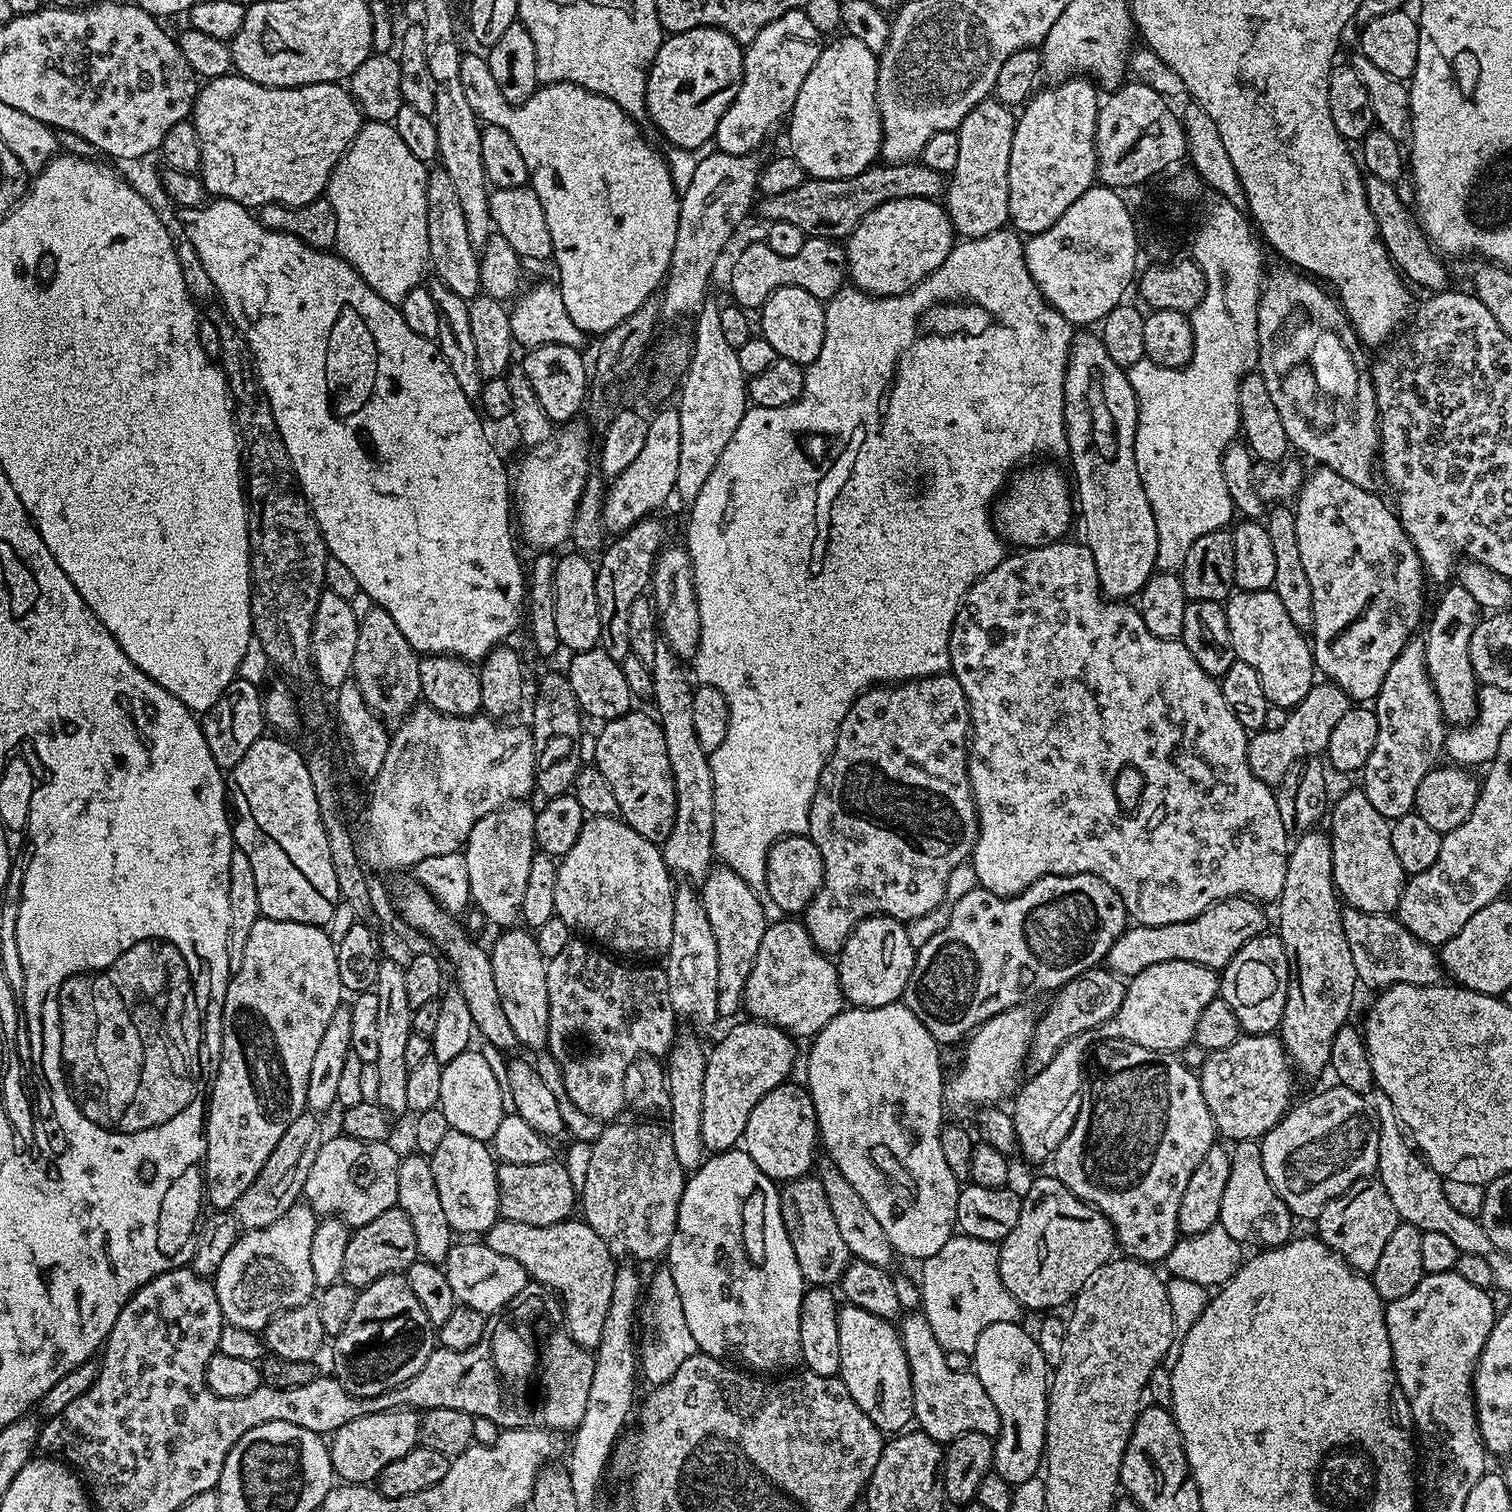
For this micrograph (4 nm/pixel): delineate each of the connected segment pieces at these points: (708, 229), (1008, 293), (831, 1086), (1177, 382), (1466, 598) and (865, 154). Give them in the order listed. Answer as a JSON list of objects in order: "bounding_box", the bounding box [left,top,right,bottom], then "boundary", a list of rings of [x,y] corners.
[{"bounding_box":[662,150,762,321],"boundary":[[[712,150],[705,160],[697,162],[688,180],[688,189],[683,189],[680,197],[674,254],[662,285],[662,316],[665,321],[675,316],[691,317],[699,312],[704,297],[709,295],[708,279],[716,268],[716,259],[727,246],[728,239],[735,234],[736,227],[743,222],[752,204],[752,195],[757,195],[762,164],[756,158],[752,154],[731,156]]]},{"bounding_box":[686,231,1074,894],"boundary":[[[1015,231],[991,232],[988,236],[980,236],[977,240],[961,239],[953,247],[952,253],[946,258],[946,262],[942,262],[939,270],[932,272],[918,286],[914,286],[908,292],[903,292],[901,296],[869,296],[867,292],[861,292],[855,286],[844,286],[824,304],[824,310],[826,338],[822,342],[822,350],[818,350],[818,358],[814,358],[814,362],[804,368],[802,394],[790,406],[778,406],[777,408],[749,407],[742,418],[742,422],[738,422],[738,430],[734,430],[734,438],[730,438],[730,442],[726,442],[726,450],[722,450],[722,458],[718,458],[718,466],[714,466],[714,474],[710,474],[710,478],[706,478],[706,486],[702,486],[702,490],[698,490],[698,498],[691,504],[689,512],[692,513],[688,516],[686,547],[692,563],[692,577],[694,578],[696,605],[698,606],[698,618],[700,619],[700,651],[694,657],[698,678],[696,680],[701,685],[716,687],[725,696],[729,712],[726,738],[708,757],[710,770],[714,774],[714,838],[712,839],[712,851],[715,859],[723,867],[734,870],[738,874],[738,878],[745,880],[758,894],[765,891],[766,862],[768,861],[768,851],[771,850],[772,845],[784,836],[807,833],[808,811],[812,805],[812,795],[816,793],[824,763],[832,757],[832,751],[838,738],[836,719],[838,714],[842,714],[842,706],[845,705],[846,698],[850,698],[854,694],[854,690],[859,690],[862,685],[866,686],[868,680],[889,680],[898,671],[908,672],[913,678],[935,675],[933,671],[934,658],[936,653],[947,649],[956,615],[964,596],[968,593],[968,589],[971,588],[973,582],[979,580],[981,576],[985,576],[990,570],[994,570],[994,566],[998,566],[1004,561],[1006,544],[996,533],[996,527],[992,525],[992,509],[994,501],[1001,495],[1006,481],[1013,475],[1014,469],[1021,462],[1028,462],[1033,458],[1056,458],[1052,456],[1064,458],[1068,455],[1068,431],[1064,425],[1064,379],[1066,378],[1068,351],[1072,345],[1074,328],[1065,320],[1057,308],[1053,308],[1045,300],[1044,295],[1038,290],[1038,286],[1024,261],[1024,244]]]},{"bounding_box":[806,1002,962,1262],"boundary":[[[902,1002],[877,1008],[849,1007],[817,1032],[808,1052],[806,1087],[816,1111],[823,1151],[858,1190],[862,1202],[886,1230],[893,1249],[923,1262],[946,1246],[956,1228],[956,1207],[962,1184],[942,1155],[940,1130],[946,1123],[941,1045]]]},{"bounding_box":[1126,304,1260,572],"boundary":[[[1200,304],[1191,311],[1190,319],[1194,350],[1190,362],[1183,368],[1167,368],[1145,358],[1126,370],[1134,394],[1140,392],[1136,397],[1134,458],[1158,530],[1156,567],[1162,572],[1176,572],[1184,565],[1190,546],[1202,538],[1204,520],[1216,520],[1215,527],[1220,530],[1233,523],[1230,490],[1226,490],[1226,478],[1222,478],[1222,458],[1240,432],[1240,380],[1260,363],[1260,343],[1244,346],[1244,340],[1232,340],[1232,336],[1228,336],[1228,316],[1220,316],[1220,312],[1206,314]]]},{"bounding_box":[1424,582,1482,726],"boundary":[[[1456,582],[1453,583],[1453,588],[1445,590],[1444,597],[1437,602],[1433,612],[1431,609],[1430,619],[1427,621],[1428,636],[1426,635],[1424,646],[1426,670],[1445,721],[1452,726],[1470,724],[1476,718],[1478,681],[1471,668],[1470,640],[1481,612],[1482,609],[1474,602],[1474,598],[1470,598],[1470,593]]]},{"bounding_box":[786,34,884,180],"boundary":[[[847,34],[841,37],[821,51],[818,62],[814,62],[810,74],[806,74],[806,82],[802,82],[802,90],[798,90],[798,98],[786,120],[788,140],[792,143],[791,155],[813,180],[845,180],[862,174],[877,163],[884,137],[876,105],[877,53],[871,52],[863,42],[858,42],[858,38]]]}]

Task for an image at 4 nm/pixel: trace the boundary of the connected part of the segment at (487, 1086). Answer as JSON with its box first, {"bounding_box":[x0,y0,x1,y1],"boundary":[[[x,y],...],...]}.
{"bounding_box":[438,1050,506,1142],"boundary":[[[467,1050],[444,1064],[440,1103],[438,1107],[446,1116],[451,1131],[467,1134],[488,1142],[497,1133],[498,1125],[506,1115],[506,1096],[499,1084],[490,1062],[480,1050]]]}

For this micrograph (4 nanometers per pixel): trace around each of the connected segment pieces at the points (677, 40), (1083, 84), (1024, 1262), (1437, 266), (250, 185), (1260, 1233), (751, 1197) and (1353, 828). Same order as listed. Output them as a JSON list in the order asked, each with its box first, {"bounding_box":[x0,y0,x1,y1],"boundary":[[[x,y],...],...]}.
[{"bounding_box":[648,28,744,148],"boundary":[[[691,28],[665,39],[648,70],[648,115],[670,143],[680,148],[700,148],[715,137],[722,114],[726,114],[744,81],[744,53],[742,45],[721,28]]]},{"bounding_box":[1008,78,1101,234],"boundary":[[[1069,78],[1053,83],[1053,88],[1041,87],[1023,105],[1016,121],[1014,142],[1010,146],[1010,170],[1008,171],[1008,219],[1011,227],[1020,234],[1035,234],[1044,232],[1086,190],[1097,183],[1096,175],[1096,116],[1100,113],[1101,101],[1096,100],[1098,88],[1091,79]]]},{"bounding_box":[998,1174,1118,1310],"boundary":[[[1054,1174],[1048,1176],[1040,1176],[1028,1188],[1028,1193],[1023,1193],[1020,1202],[1020,1213],[1018,1214],[1018,1222],[1014,1222],[1014,1230],[1010,1230],[1010,1234],[1004,1237],[1002,1243],[999,1245],[998,1251],[1000,1253],[1000,1277],[1006,1286],[1006,1290],[1010,1290],[1010,1294],[1016,1299],[1025,1309],[1028,1308],[1048,1308],[1044,1310],[1056,1310],[1059,1304],[1067,1305],[1069,1301],[1075,1297],[1076,1293],[1080,1291],[1081,1286],[1090,1278],[1090,1274],[1094,1274],[1094,1270],[1098,1270],[1109,1260],[1113,1259],[1114,1253],[1117,1251],[1118,1245],[1116,1242],[1116,1231],[1112,1228],[1112,1223],[1108,1221],[1097,1208],[1093,1208],[1091,1204],[1086,1201],[1078,1199],[1074,1193],[1068,1189],[1066,1185],[1059,1180]]]},{"bounding_box":[1364,175,1449,294],"boundary":[[[1369,175],[1367,177],[1364,193],[1367,196],[1368,209],[1376,222],[1377,235],[1383,242],[1392,263],[1409,283],[1413,285],[1416,283],[1434,294],[1445,291],[1449,284],[1448,272],[1442,262],[1444,260],[1435,250],[1424,229],[1414,219],[1411,207],[1406,206],[1396,190],[1395,185],[1388,184],[1377,176]]]},{"bounding_box":[190,74,362,210],"boundary":[[[229,74],[207,81],[197,91],[196,103],[192,105],[190,120],[196,127],[200,143],[201,158],[198,175],[204,181],[204,187],[213,197],[233,200],[249,210],[259,210],[264,204],[306,206],[310,202],[321,199],[325,195],[328,179],[332,177],[334,166],[344,157],[344,151],[352,145],[352,139],[360,132],[362,113],[356,101],[352,99],[351,91],[340,82],[335,84],[303,84],[297,88],[268,88],[266,85],[259,85],[258,82],[248,80],[246,76]]]},{"bounding_box":[1219,1139,1293,1246],"boundary":[[[1255,1139],[1238,1140],[1231,1145],[1230,1176],[1226,1178],[1226,1190],[1222,1190],[1222,1206],[1219,1223],[1231,1238],[1243,1246],[1279,1246],[1293,1235],[1292,1211],[1282,1202],[1274,1190],[1270,1178],[1266,1178],[1266,1166],[1262,1166],[1262,1150]]]},{"bounding_box":[666,1147,806,1374],"boundary":[[[739,1147],[709,1155],[700,1167],[685,1179],[684,1193],[678,1206],[676,1229],[666,1253],[666,1267],[674,1278],[674,1286],[678,1286],[678,1298],[682,1298],[682,1311],[686,1313],[686,1326],[690,1326],[690,1334],[694,1334],[694,1342],[703,1355],[724,1358],[729,1352],[741,1360],[741,1365],[749,1364],[744,1366],[760,1374],[780,1374],[785,1370],[795,1369],[801,1363],[800,1307],[806,1291],[806,1281],[802,1270],[798,1270],[798,1258],[794,1258],[794,1246],[790,1246],[790,1238],[782,1222],[777,1181],[762,1174],[762,1170],[758,1170],[758,1166],[754,1166],[754,1162]]]},{"bounding_box":[1330,790,1406,914],"boundary":[[[1363,790],[1348,792],[1330,808],[1330,839],[1332,842],[1332,883],[1339,899],[1347,907],[1363,912],[1388,914],[1400,903],[1406,873],[1392,845],[1392,824],[1366,798]]]}]

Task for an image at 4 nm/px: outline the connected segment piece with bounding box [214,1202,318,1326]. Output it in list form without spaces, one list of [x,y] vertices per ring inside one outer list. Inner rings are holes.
[[[297,1202],[292,1204],[290,1210],[286,1210],[286,1214],[282,1214],[276,1222],[270,1222],[270,1226],[249,1228],[243,1234],[237,1235],[230,1254],[226,1254],[226,1258],[222,1258],[222,1264],[214,1269],[216,1297],[227,1323],[243,1326],[244,1324],[260,1324],[260,1320],[271,1320],[273,1316],[277,1315],[277,1312],[270,1310],[270,1306],[262,1306],[262,1304],[268,1304],[270,1300],[276,1300],[276,1305],[281,1310],[291,1310],[309,1303],[313,1299],[318,1287],[313,1267],[310,1266],[310,1244],[313,1241],[317,1223],[317,1212],[307,1202]],[[260,1254],[278,1260],[292,1272],[292,1274],[278,1276],[280,1278],[278,1282],[288,1280],[288,1288],[278,1290],[276,1294],[266,1294],[264,1298],[262,1298],[262,1288],[258,1288],[258,1286],[254,1288],[250,1284],[248,1272],[244,1278],[246,1264],[252,1262],[254,1258],[258,1258]]]

